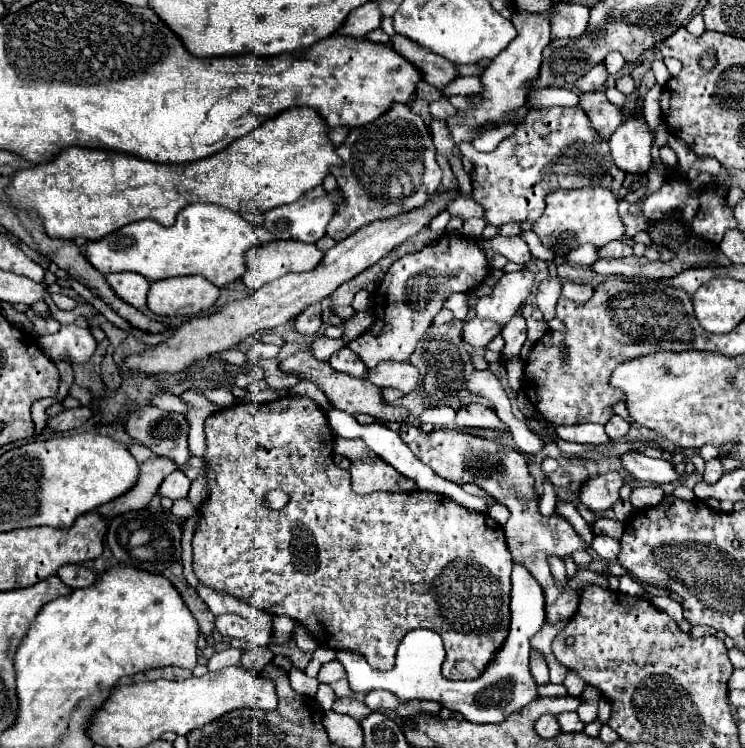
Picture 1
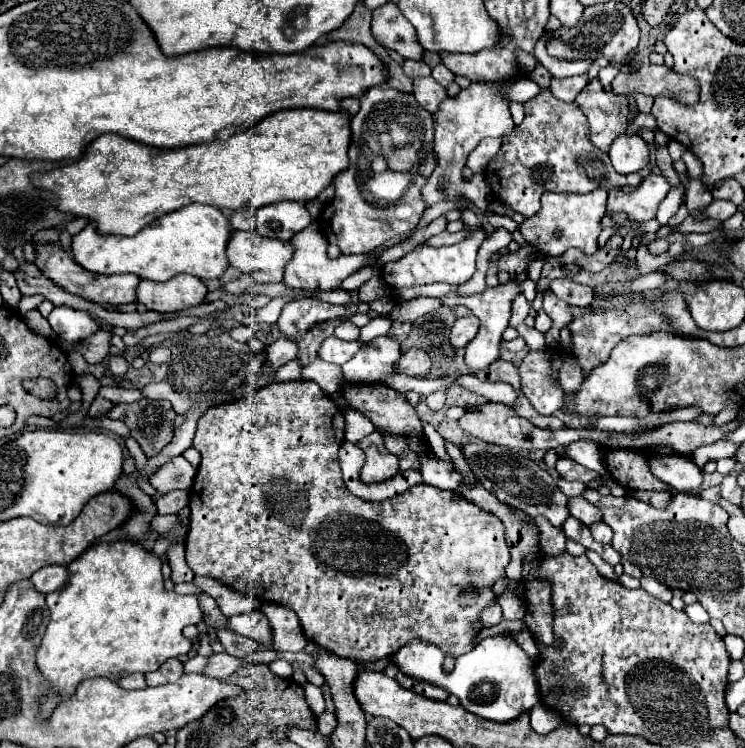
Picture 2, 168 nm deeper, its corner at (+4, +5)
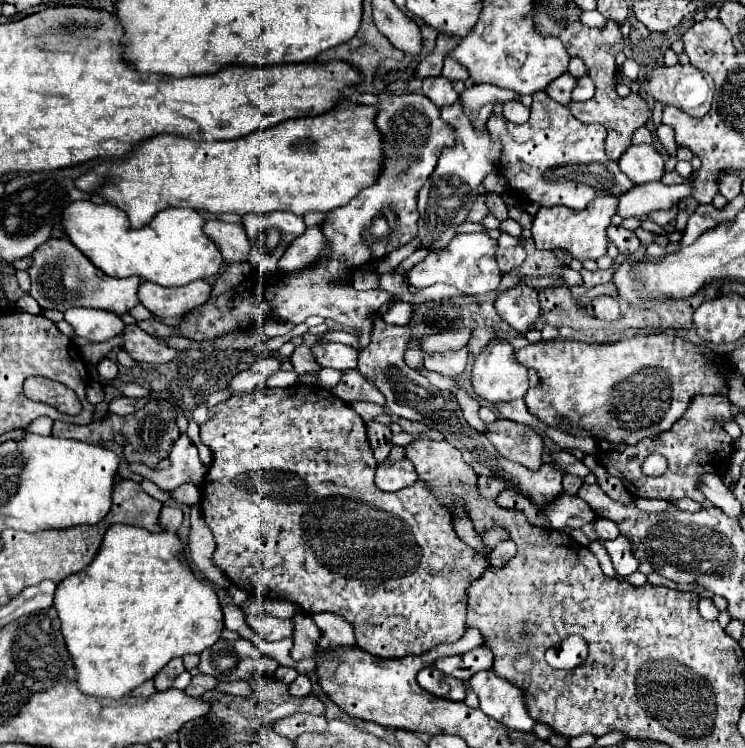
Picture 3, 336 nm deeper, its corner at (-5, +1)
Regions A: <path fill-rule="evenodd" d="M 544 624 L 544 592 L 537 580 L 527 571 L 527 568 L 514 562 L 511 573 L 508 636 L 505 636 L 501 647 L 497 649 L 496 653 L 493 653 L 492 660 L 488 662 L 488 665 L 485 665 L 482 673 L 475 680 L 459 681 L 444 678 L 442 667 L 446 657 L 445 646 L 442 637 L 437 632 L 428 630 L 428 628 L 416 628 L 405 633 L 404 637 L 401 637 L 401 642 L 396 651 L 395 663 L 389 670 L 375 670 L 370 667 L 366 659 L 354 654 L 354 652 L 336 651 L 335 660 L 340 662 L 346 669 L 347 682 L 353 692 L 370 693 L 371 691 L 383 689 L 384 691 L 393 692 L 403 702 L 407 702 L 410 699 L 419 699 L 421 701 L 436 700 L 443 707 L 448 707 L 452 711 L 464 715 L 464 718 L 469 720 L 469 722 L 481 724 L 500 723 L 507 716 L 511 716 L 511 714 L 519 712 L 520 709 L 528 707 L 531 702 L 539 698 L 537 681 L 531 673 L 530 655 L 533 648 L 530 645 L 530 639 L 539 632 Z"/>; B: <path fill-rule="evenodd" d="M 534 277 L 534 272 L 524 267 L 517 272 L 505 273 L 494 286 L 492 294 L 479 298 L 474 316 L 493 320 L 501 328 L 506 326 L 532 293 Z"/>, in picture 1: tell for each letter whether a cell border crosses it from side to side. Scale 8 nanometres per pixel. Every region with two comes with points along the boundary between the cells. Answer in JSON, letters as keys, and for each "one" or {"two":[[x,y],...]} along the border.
{"A":"one","B":"one"}

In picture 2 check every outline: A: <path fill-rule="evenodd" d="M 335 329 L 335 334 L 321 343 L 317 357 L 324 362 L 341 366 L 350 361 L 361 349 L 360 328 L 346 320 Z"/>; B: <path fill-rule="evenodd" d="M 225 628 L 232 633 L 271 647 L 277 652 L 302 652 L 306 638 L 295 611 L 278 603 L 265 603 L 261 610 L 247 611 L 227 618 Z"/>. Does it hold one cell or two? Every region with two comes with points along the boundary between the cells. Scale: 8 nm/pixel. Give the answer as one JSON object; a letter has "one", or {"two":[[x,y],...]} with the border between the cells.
{"A":{"two":[[334,335],[342,340],[359,340]]},"B":{"two":[[261,609],[271,630],[270,646]]}}

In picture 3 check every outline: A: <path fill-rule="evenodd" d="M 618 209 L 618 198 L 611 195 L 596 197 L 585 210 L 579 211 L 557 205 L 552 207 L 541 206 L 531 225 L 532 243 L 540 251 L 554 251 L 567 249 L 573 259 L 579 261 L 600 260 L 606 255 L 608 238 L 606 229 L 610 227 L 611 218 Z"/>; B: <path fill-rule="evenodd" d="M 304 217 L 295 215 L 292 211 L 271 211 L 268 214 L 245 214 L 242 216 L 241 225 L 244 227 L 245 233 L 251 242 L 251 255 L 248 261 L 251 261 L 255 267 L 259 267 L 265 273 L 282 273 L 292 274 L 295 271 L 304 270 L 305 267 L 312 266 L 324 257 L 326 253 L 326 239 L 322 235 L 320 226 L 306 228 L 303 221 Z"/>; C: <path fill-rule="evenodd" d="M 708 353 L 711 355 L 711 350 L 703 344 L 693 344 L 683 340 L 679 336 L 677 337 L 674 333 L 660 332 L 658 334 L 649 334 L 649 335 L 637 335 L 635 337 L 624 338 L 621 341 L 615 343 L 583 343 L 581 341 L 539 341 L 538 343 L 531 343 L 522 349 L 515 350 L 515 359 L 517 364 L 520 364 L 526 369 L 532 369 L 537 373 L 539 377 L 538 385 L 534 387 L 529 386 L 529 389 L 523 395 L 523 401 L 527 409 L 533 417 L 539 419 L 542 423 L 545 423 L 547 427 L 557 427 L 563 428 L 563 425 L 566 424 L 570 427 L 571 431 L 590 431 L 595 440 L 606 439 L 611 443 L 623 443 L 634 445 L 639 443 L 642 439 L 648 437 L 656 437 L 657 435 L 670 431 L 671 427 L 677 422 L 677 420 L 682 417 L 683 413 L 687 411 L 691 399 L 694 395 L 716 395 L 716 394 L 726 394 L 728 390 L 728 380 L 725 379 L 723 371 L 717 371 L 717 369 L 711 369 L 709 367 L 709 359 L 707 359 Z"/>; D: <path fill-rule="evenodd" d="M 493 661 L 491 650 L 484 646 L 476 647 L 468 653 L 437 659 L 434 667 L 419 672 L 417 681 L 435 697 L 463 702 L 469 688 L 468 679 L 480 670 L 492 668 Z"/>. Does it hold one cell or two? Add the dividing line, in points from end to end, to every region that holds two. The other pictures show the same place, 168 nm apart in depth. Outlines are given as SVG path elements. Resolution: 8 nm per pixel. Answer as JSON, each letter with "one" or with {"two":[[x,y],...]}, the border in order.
{"A":"one","B":{"two":[[306,228],[278,259],[277,268],[279,270]]},"C":"one","D":{"two":[[433,667],[438,668],[445,674],[460,678],[466,683]]}}

